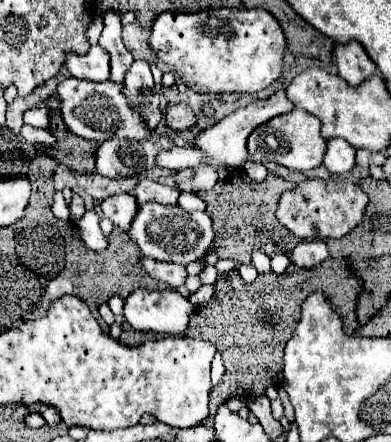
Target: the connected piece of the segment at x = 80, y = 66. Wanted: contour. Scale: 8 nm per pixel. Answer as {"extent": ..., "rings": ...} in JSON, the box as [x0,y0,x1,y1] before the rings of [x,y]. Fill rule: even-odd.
{"extent":[65,46,109,82],"rings":[[[91,46],[91,50],[85,56],[75,56],[69,52],[65,68],[75,78],[95,80],[95,82],[109,80],[109,56],[99,46]]]}

